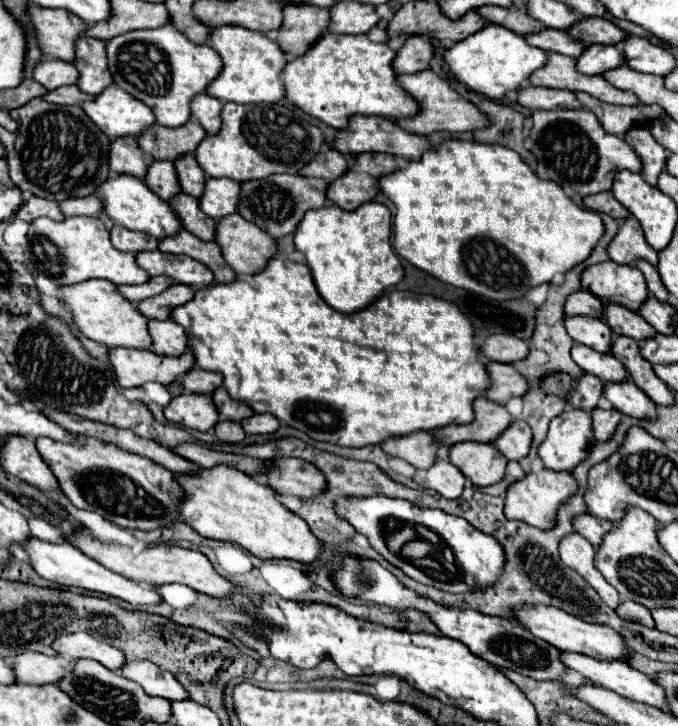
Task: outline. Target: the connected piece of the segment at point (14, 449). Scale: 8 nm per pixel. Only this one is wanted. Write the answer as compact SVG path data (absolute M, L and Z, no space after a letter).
M5 438L5 444L1 448L1 466L5 472L21 478L23 482L39 488L41 492L61 492L57 478L53 476L45 460L41 460L33 438Z

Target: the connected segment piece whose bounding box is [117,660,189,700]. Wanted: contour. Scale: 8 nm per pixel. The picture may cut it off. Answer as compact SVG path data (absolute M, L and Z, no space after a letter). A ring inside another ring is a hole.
M149 660L125 662L117 672L129 680L135 680L149 696L161 696L167 700L185 700L189 696L171 672L161 670Z

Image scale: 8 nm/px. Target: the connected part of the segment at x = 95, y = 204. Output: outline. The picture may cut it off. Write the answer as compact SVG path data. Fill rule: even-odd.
M85 196L85 198L71 198L59 202L59 208L65 216L95 216L101 212L101 202L97 196Z

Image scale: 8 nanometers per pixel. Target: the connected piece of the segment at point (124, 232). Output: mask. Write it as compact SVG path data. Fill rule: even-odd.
M113 226L111 228L111 244L117 250L125 252L141 252L141 250L155 250L157 248L157 238L143 234L143 232L133 232L123 226Z

